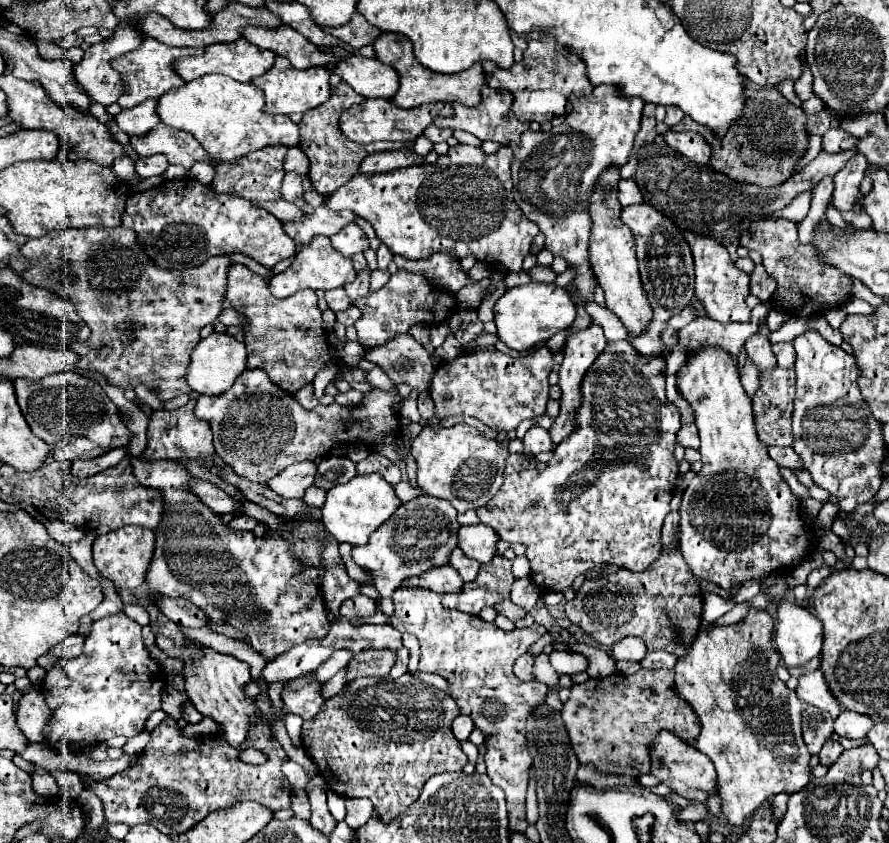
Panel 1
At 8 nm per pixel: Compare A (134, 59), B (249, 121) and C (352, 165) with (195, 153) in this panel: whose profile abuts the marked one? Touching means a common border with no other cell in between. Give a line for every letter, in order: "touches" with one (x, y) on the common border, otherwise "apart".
A: apart
B: touches (192, 135)
C: apart

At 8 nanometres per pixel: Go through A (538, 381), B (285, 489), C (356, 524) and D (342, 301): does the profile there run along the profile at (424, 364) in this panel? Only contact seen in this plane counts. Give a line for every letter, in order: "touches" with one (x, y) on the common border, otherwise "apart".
A: touches (432, 376)
B: apart
C: apart
D: apart

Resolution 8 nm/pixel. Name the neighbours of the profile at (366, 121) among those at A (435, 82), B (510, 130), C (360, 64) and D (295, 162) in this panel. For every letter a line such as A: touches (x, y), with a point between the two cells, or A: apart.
A: touches (419, 105)
B: touches (444, 116)
C: touches (379, 97)
D: apart

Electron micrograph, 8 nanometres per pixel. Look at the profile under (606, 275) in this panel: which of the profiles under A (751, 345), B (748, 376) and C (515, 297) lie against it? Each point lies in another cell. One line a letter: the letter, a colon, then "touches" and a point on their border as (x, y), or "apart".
A: apart
B: apart
C: apart

